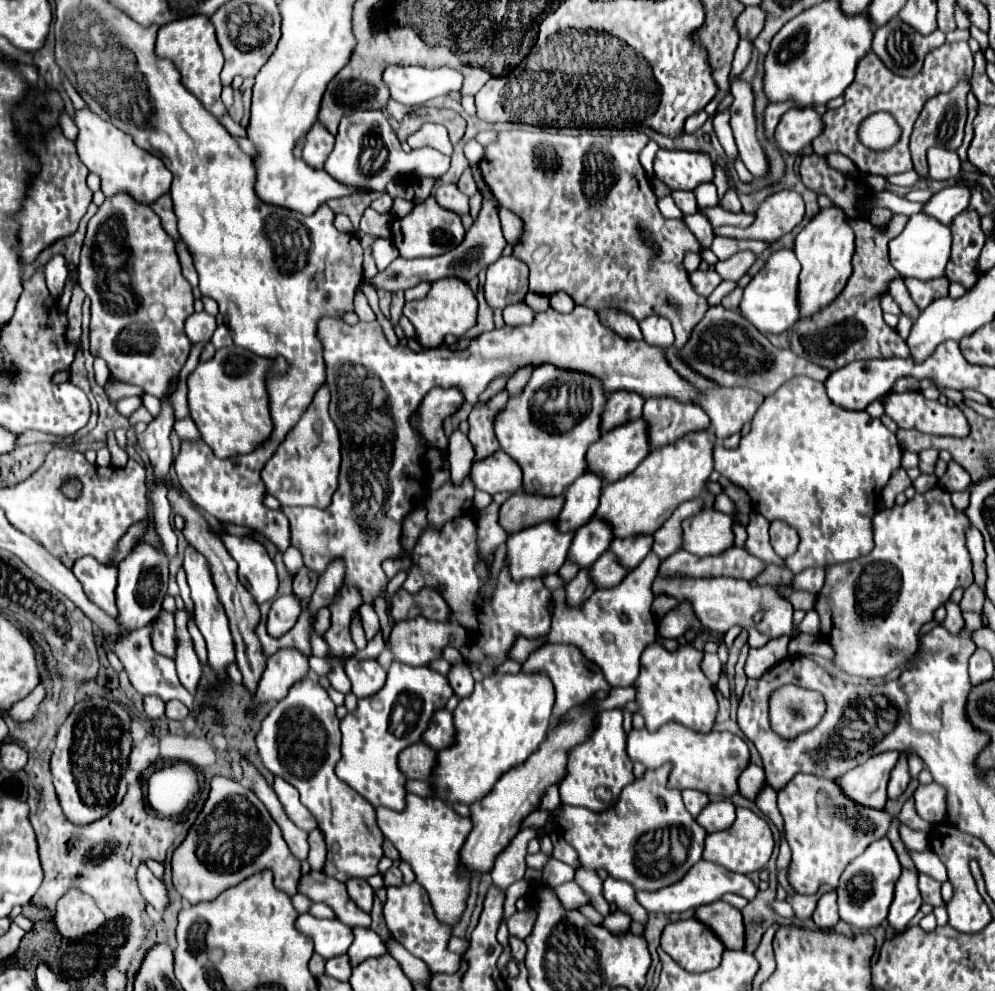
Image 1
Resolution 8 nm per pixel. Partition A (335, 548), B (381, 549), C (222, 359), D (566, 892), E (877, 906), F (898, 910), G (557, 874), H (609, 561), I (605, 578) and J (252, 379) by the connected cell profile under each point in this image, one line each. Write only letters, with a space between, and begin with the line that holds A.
A B
C J
D
E
F
G
H I

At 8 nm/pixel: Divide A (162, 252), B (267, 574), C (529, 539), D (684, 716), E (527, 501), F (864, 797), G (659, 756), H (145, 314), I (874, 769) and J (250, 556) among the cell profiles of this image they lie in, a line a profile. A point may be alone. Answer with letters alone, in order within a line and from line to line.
A H
B J
C
D
E
F I
G

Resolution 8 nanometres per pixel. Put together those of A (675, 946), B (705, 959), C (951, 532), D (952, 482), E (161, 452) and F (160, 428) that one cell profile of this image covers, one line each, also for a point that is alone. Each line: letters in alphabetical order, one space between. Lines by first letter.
A B
C
D
E F

